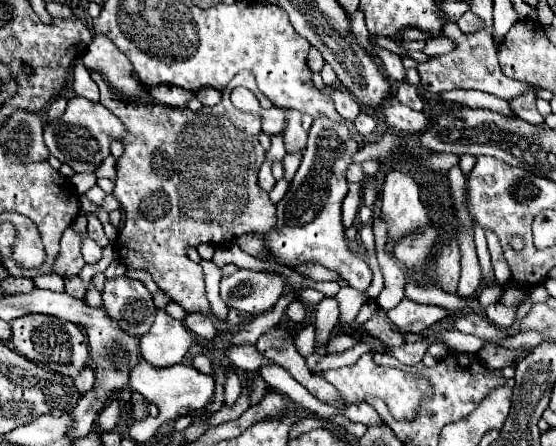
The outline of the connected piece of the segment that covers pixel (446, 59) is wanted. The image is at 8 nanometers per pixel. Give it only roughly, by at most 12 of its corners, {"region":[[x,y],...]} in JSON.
{"region":[[445,23],[455,49],[417,65],[421,87],[513,99],[529,83],[503,75],[487,31]]}

